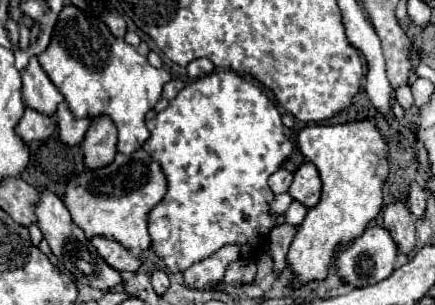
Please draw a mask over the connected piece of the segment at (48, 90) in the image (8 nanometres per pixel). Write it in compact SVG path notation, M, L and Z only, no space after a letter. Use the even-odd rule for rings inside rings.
M32 56L28 66L22 70L22 100L28 108L48 116L56 114L56 106L64 100L52 80L40 68L36 56Z

